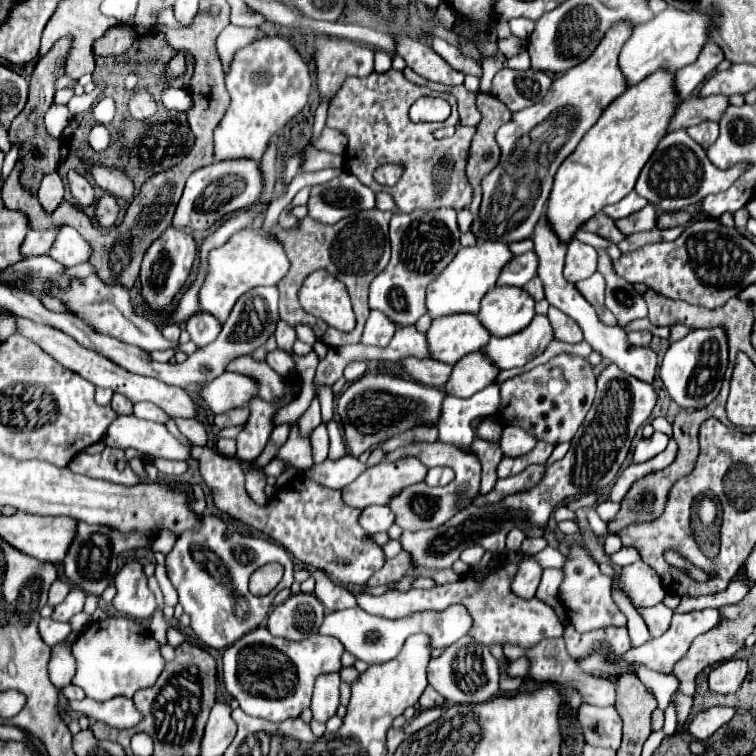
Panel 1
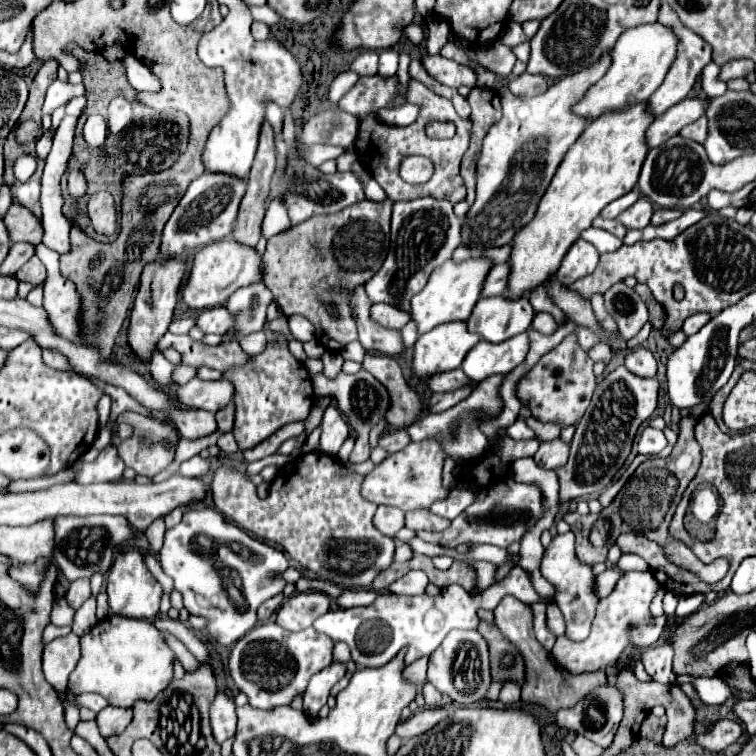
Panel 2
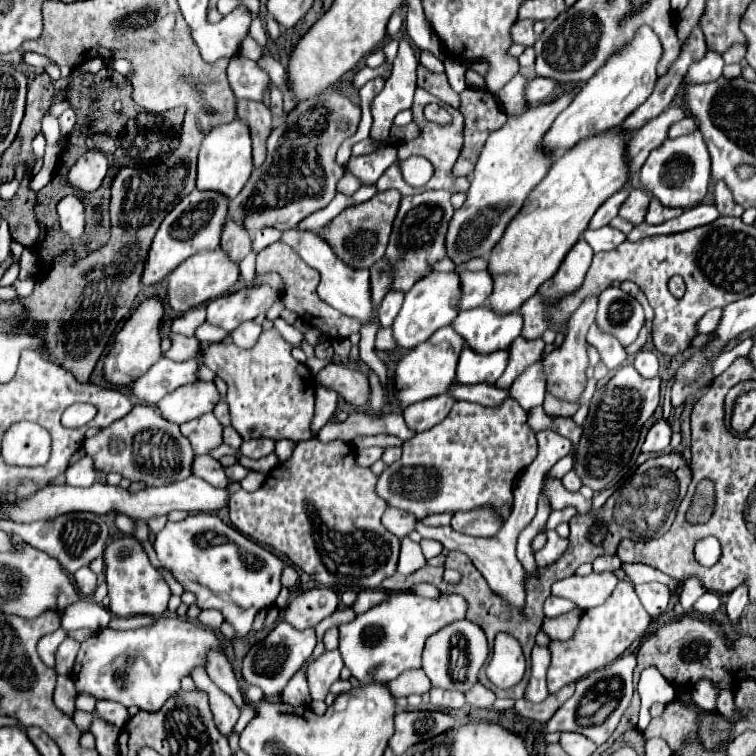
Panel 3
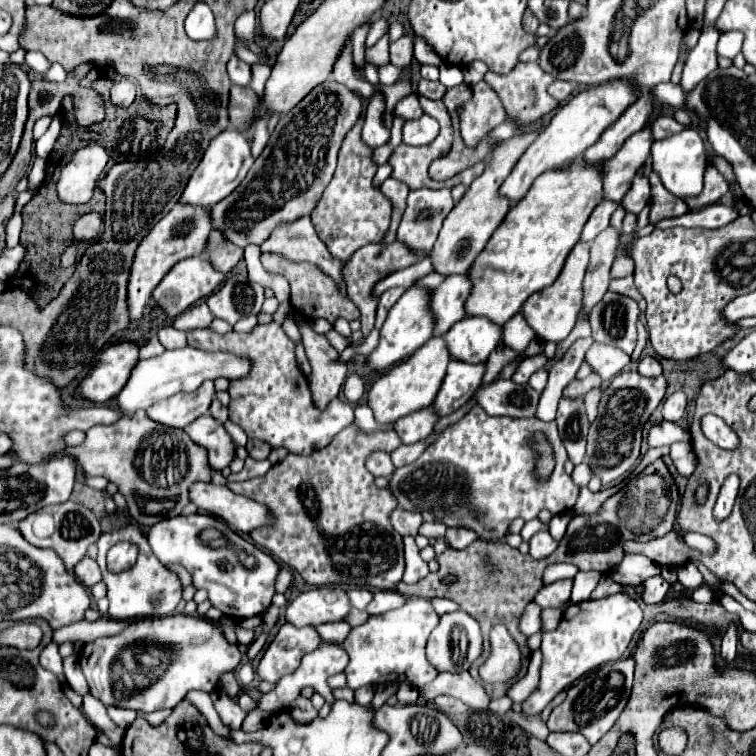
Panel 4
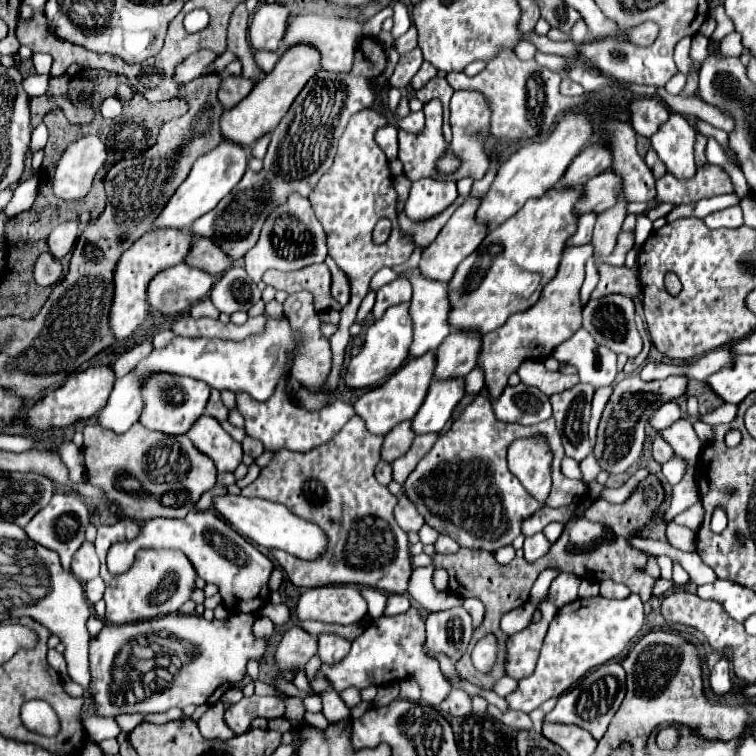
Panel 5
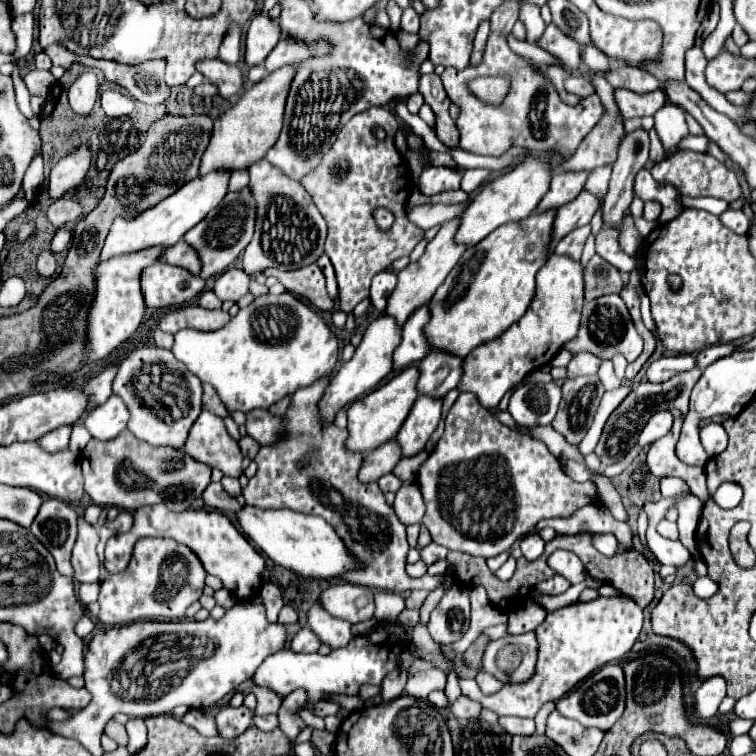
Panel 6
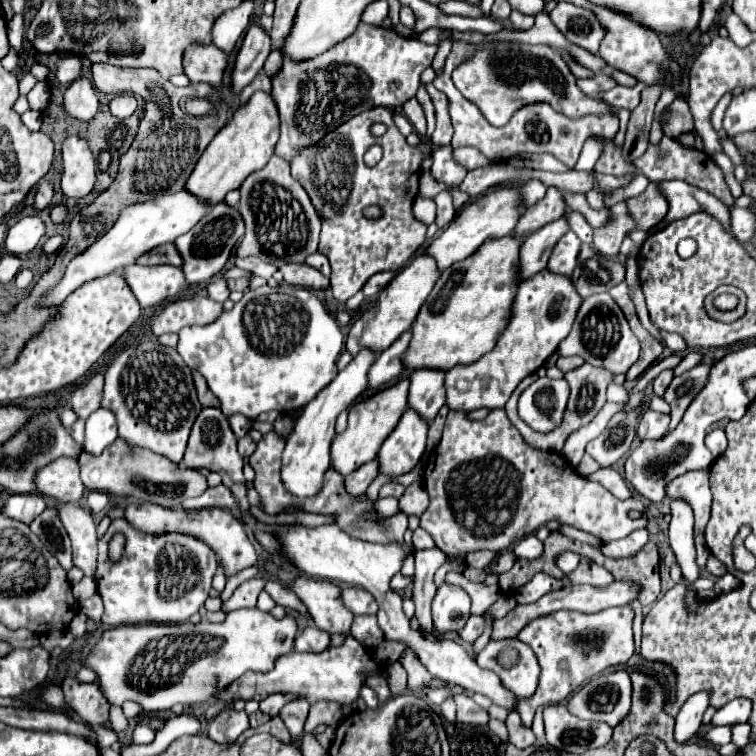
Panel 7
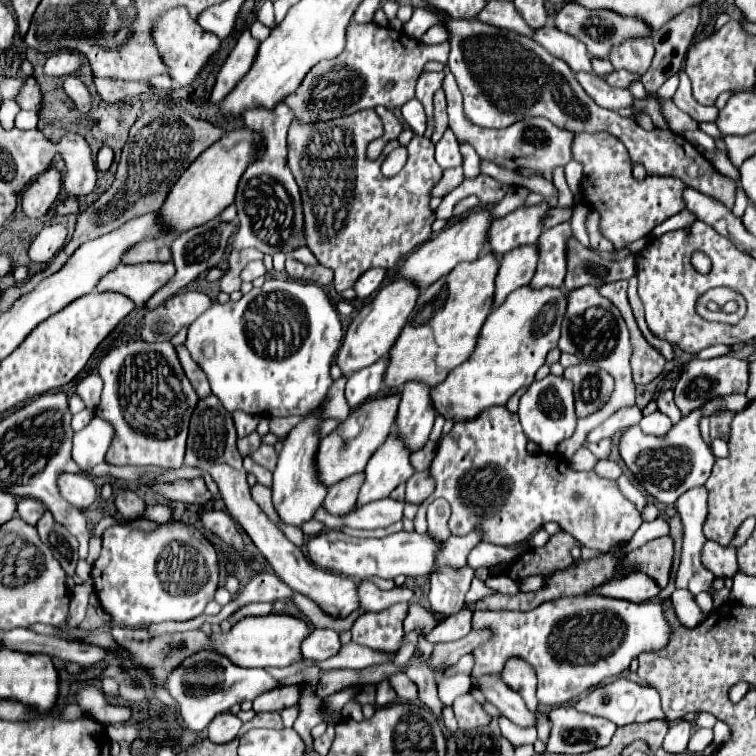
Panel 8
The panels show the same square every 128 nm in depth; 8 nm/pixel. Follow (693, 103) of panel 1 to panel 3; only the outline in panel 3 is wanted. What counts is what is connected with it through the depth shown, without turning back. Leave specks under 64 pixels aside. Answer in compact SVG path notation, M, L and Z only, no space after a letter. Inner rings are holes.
M670 106L658 118L644 124L636 134L630 136L628 142L628 158L630 158L630 176L642 168L648 154L658 148L668 138L668 128L686 118L686 110L678 106Z

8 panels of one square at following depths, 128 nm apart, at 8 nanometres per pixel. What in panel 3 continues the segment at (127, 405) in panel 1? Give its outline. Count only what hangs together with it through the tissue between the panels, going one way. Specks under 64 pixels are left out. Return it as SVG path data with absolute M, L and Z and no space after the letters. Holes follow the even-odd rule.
M144 404L134 406L124 418L112 422L94 440L86 440L86 454L94 458L94 464L98 470L120 472L124 478L130 478L132 482L144 480L148 486L170 484L170 482L176 482L176 480L190 476L190 464L194 458L194 452L188 444L188 438L182 436L182 432L178 430L178 424L164 420L162 416L158 416L158 412L152 406L144 406Z

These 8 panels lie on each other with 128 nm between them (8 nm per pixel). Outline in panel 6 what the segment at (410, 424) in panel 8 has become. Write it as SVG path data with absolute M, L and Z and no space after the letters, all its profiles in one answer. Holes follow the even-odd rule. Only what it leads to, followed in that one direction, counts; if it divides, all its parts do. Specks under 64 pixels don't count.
M432 350L420 364L418 392L442 398L458 386L464 374L464 358L444 350Z

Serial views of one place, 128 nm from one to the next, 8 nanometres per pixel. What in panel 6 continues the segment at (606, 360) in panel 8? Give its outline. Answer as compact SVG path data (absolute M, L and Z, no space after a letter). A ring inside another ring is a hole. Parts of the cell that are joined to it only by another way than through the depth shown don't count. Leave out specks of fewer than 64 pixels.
M606 294L584 304L578 336L570 340L566 348L572 352L592 352L600 358L612 358L614 354L620 352L626 356L628 362L634 362L642 352L642 338L632 324L632 318L624 300L618 294Z

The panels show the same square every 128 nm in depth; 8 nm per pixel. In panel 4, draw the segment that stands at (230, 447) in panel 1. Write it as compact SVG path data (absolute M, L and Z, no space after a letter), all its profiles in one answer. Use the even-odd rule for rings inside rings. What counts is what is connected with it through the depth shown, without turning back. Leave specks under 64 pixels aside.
M230 420L224 424L224 428L226 428L226 432L232 436L232 440L234 440L234 444L238 444L238 446L246 446L246 434L236 426L236 424L232 424Z

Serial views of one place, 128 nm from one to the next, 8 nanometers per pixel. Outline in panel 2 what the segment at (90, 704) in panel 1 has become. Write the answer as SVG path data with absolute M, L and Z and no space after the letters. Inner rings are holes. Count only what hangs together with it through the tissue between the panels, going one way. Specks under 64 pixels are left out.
M106 706L98 712L96 724L100 728L100 734L112 736L126 730L126 726L132 722L132 708L118 708L118 706Z

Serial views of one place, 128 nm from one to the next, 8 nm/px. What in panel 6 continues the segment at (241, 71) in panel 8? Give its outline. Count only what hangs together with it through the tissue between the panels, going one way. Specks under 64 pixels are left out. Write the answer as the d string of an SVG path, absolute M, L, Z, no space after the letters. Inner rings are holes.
M256 14L246 32L246 64L262 64L282 36L280 26L268 14Z

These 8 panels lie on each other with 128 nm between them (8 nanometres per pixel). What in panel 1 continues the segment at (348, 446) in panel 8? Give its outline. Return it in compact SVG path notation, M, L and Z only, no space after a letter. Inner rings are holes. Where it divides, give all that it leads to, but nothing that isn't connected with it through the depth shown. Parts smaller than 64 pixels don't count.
M448 314L436 318L426 336L432 358L452 366L464 354L484 348L492 334L480 324L476 314Z

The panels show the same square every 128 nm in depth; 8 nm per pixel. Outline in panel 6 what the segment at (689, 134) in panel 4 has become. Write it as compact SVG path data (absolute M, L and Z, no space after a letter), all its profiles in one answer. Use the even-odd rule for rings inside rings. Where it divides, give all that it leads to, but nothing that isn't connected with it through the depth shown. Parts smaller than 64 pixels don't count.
M672 102L664 104L664 108L660 108L660 112L656 112L654 116L654 130L666 154L676 156L680 152L680 142L688 136L684 110L676 108Z

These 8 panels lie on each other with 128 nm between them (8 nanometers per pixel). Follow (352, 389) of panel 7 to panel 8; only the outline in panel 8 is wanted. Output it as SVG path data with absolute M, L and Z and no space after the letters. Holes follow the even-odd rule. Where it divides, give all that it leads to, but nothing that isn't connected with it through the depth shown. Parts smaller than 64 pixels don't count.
M318 406L310 410L302 422L298 422L288 436L284 438L284 448L278 458L278 466L274 470L274 484L272 484L272 500L278 516L286 524L300 526L306 520L310 520L318 506L322 506L326 498L326 486L320 482L318 470L316 470L316 454L320 446L320 424L324 422L324 406Z

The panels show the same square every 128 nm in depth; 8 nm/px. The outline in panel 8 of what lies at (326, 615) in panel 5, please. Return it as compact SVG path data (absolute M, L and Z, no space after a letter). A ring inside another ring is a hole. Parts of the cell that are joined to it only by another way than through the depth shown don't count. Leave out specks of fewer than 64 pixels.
M360 582L358 584L358 598L360 598L360 608L366 612L380 612L386 610L388 606L396 604L396 602L408 602L412 598L412 590L408 588L394 588L390 592L380 590L376 584L372 582Z

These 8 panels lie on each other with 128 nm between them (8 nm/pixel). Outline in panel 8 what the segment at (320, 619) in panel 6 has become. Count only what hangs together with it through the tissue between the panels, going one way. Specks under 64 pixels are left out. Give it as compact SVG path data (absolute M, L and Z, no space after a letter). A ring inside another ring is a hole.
M208 396L198 402L196 412L190 420L190 434L188 434L188 448L184 466L202 468L208 472L214 482L220 488L220 496L230 512L230 516L246 530L246 534L252 538L256 548L266 556L270 566L274 568L276 576L288 584L294 592L304 594L306 598L314 600L320 610L334 618L346 618L354 610L358 610L358 596L356 596L356 582L350 578L340 578L328 570L320 570L308 562L304 552L294 546L274 522L268 520L268 516L262 512L262 508L252 500L250 486L246 482L246 470L243 466L243 457L236 448L236 428L232 422L230 412L224 412L224 406L216 396Z

